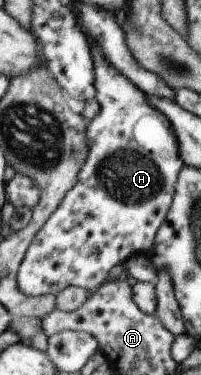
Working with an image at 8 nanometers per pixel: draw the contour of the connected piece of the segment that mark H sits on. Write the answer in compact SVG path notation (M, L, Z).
M92 38L90 50L94 66L94 99L100 109L86 126L89 152L81 170L78 170L77 184L65 194L61 204L38 230L18 265L17 287L26 296L55 296L67 286L80 287L91 293L92 288L104 282L114 264L123 264L132 254L148 256L156 230L170 206L178 171L184 164L169 119L154 110L146 100L146 95L118 70L114 70L114 66L110 66L102 54L102 48Z

